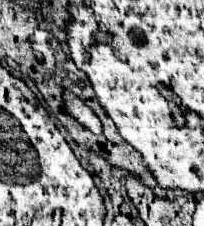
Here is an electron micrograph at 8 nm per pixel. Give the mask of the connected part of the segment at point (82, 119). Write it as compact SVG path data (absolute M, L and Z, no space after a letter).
M66 92L64 98L66 98L66 104L64 104L66 112L70 112L82 126L86 126L88 130L92 130L94 134L100 134L102 124L100 124L100 120L98 120L98 116L96 116L88 106L84 106L76 96L72 96L70 92Z

